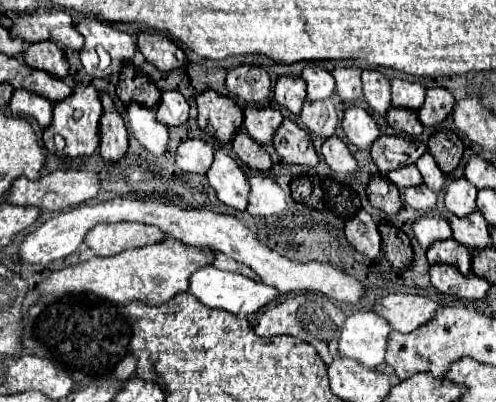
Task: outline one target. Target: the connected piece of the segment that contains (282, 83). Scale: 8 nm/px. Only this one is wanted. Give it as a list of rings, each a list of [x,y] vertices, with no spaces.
[[[279,76],[273,94],[281,106],[293,114],[299,114],[305,102],[305,82],[301,76]]]

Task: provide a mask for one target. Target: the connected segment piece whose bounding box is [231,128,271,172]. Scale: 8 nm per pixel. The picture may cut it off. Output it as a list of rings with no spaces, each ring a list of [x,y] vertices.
[[[243,128],[233,136],[231,146],[235,154],[253,170],[257,172],[269,172],[271,168],[271,158],[263,146],[259,146]]]

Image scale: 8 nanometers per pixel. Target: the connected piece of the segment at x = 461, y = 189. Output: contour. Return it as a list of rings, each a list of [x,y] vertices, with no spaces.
[[[457,178],[445,188],[445,208],[455,216],[467,216],[477,210],[475,206],[477,188],[467,178]]]

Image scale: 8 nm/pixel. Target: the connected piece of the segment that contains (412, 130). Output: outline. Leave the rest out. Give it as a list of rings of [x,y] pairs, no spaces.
[[[391,106],[391,110],[387,110],[385,118],[387,118],[391,128],[395,128],[407,136],[415,138],[423,132],[423,124],[419,122],[417,112],[413,112],[413,110],[401,110],[397,106]]]

